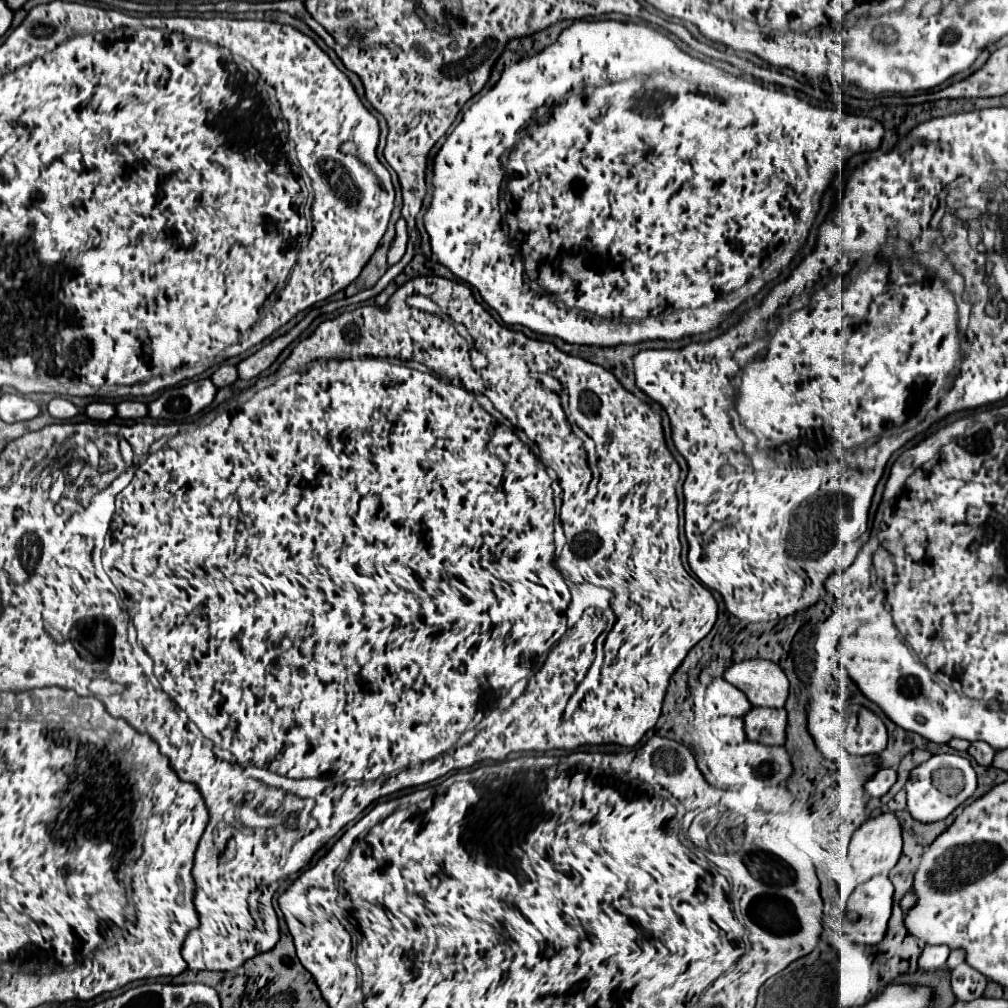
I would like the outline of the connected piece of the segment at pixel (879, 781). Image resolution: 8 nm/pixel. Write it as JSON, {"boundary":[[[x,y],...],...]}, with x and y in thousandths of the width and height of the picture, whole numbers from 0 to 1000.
{"boundary":[[[873,763],[865,773],[859,775],[857,779],[857,785],[863,789],[863,791],[875,791],[881,787],[881,783],[887,779],[889,775],[889,765],[887,763]]]}

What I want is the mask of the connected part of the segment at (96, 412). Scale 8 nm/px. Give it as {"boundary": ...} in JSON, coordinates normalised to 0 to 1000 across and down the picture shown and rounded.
{"boundary":[[[87,400],[85,402],[85,412],[89,414],[89,416],[93,416],[93,418],[109,418],[113,412],[115,412],[115,408],[113,408],[113,402],[107,402],[107,400]]]}

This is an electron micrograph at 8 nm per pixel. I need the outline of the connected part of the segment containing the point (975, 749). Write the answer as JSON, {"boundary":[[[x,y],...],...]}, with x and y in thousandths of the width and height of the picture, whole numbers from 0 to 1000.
{"boundary":[[[964,737],[962,743],[960,743],[960,747],[968,753],[970,759],[980,761],[980,759],[984,759],[984,753],[986,753],[986,749],[988,749],[988,743],[982,741],[980,737]]]}

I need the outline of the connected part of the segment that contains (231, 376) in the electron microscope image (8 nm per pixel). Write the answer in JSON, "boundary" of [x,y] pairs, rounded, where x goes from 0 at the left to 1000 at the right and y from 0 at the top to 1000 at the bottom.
{"boundary":[[[220,362],[220,364],[216,364],[212,370],[210,370],[210,380],[214,382],[214,384],[224,384],[224,382],[230,382],[234,376],[236,376],[236,372],[234,372],[234,364],[230,364],[230,362]]]}

